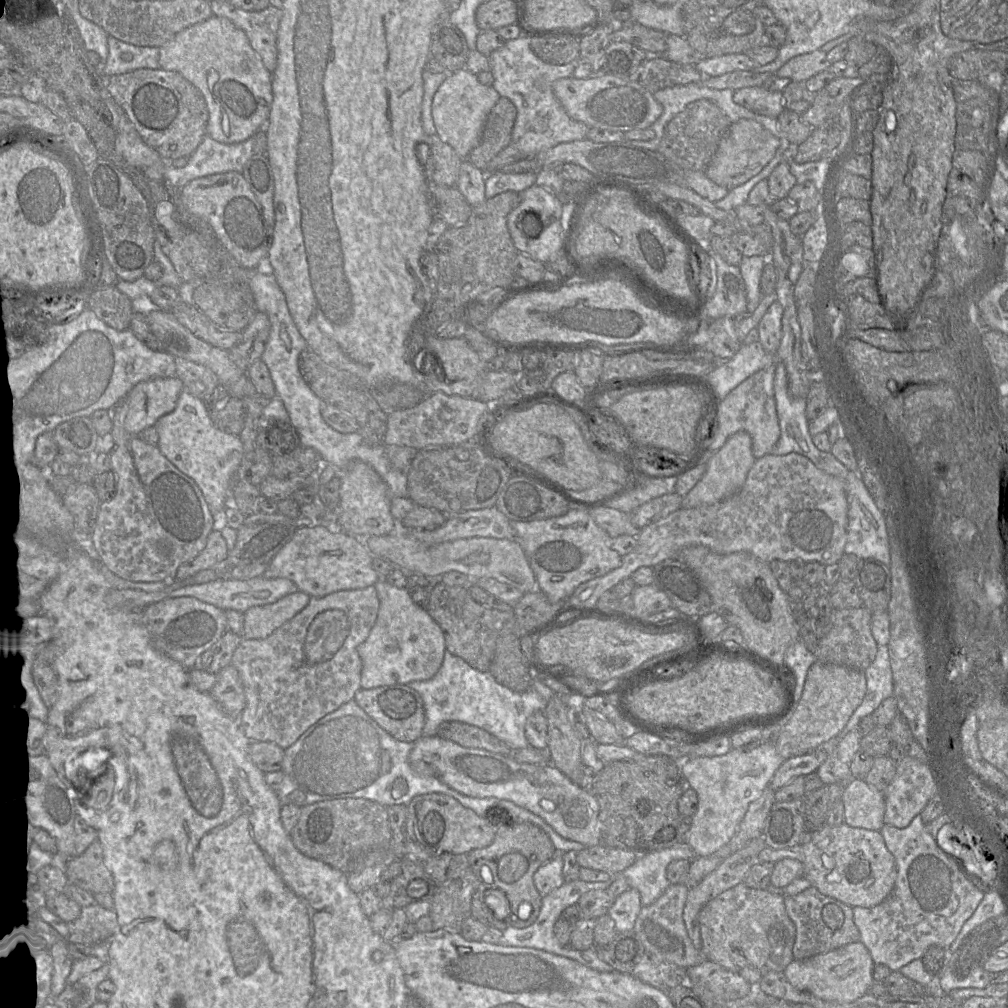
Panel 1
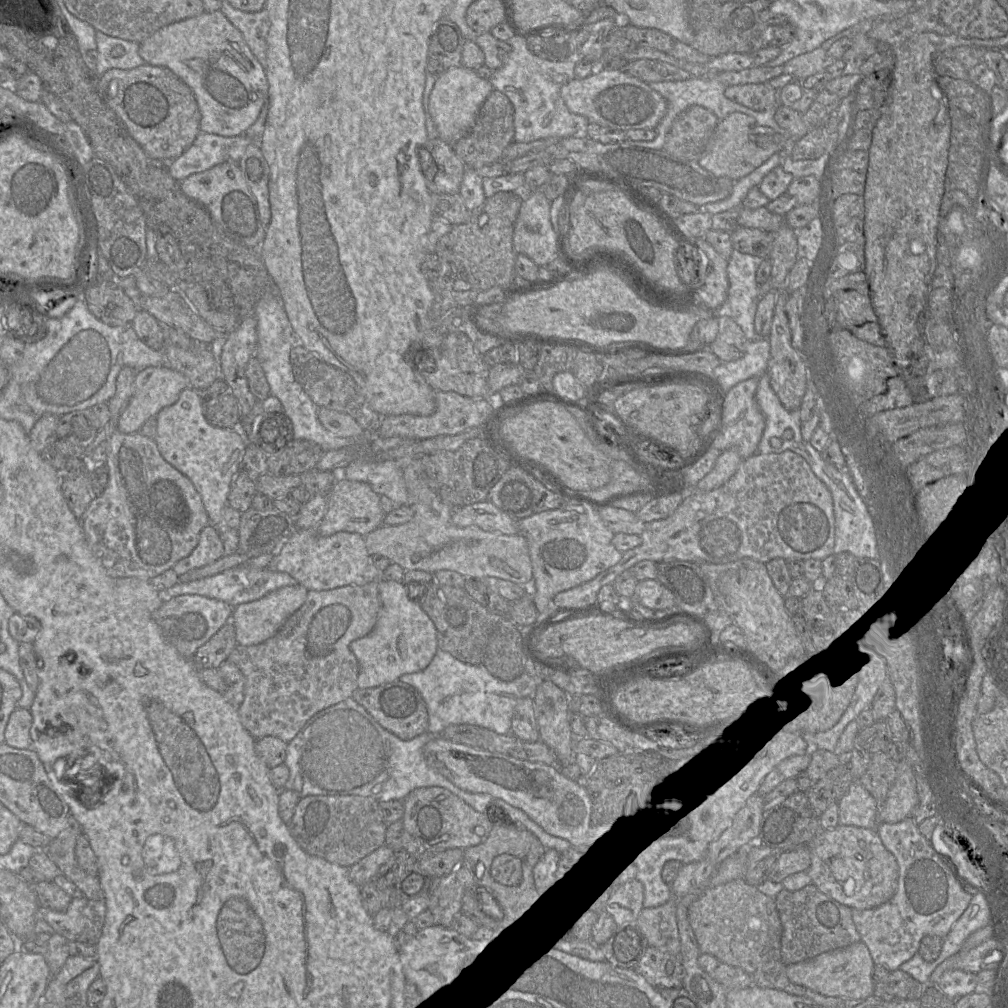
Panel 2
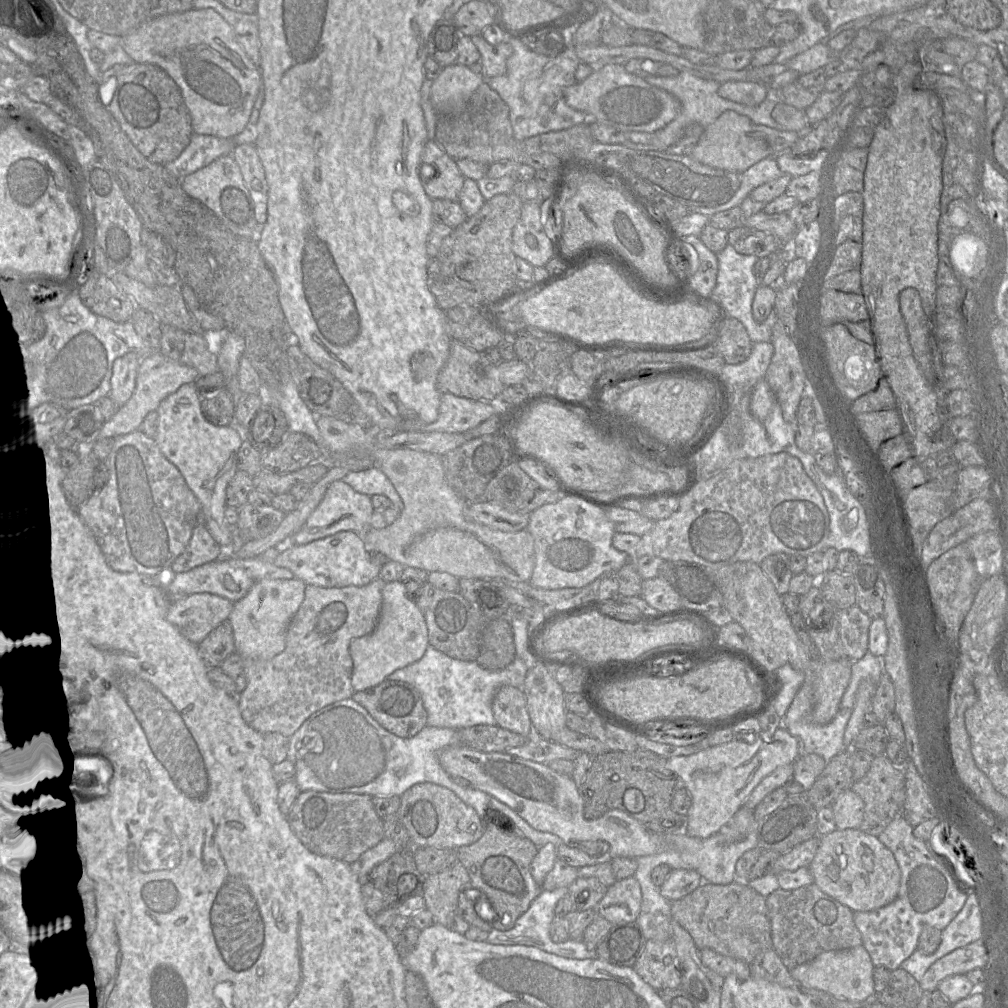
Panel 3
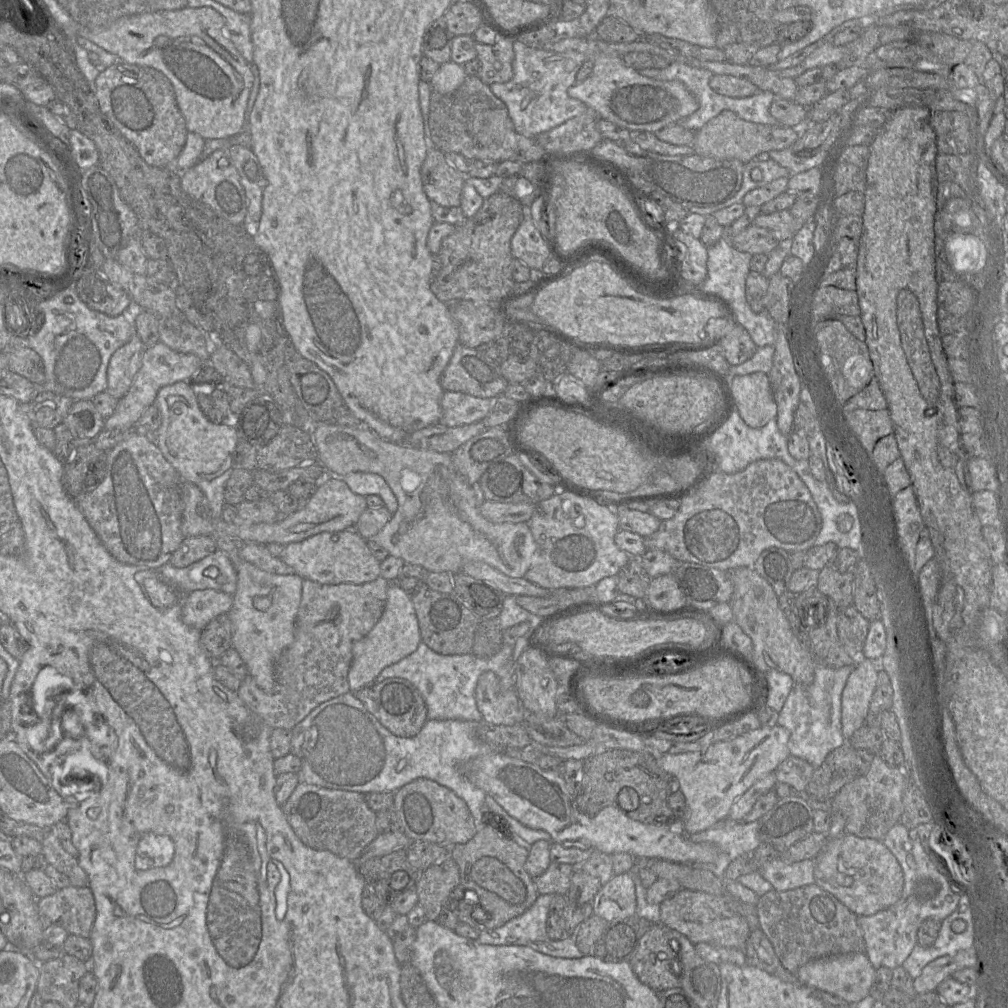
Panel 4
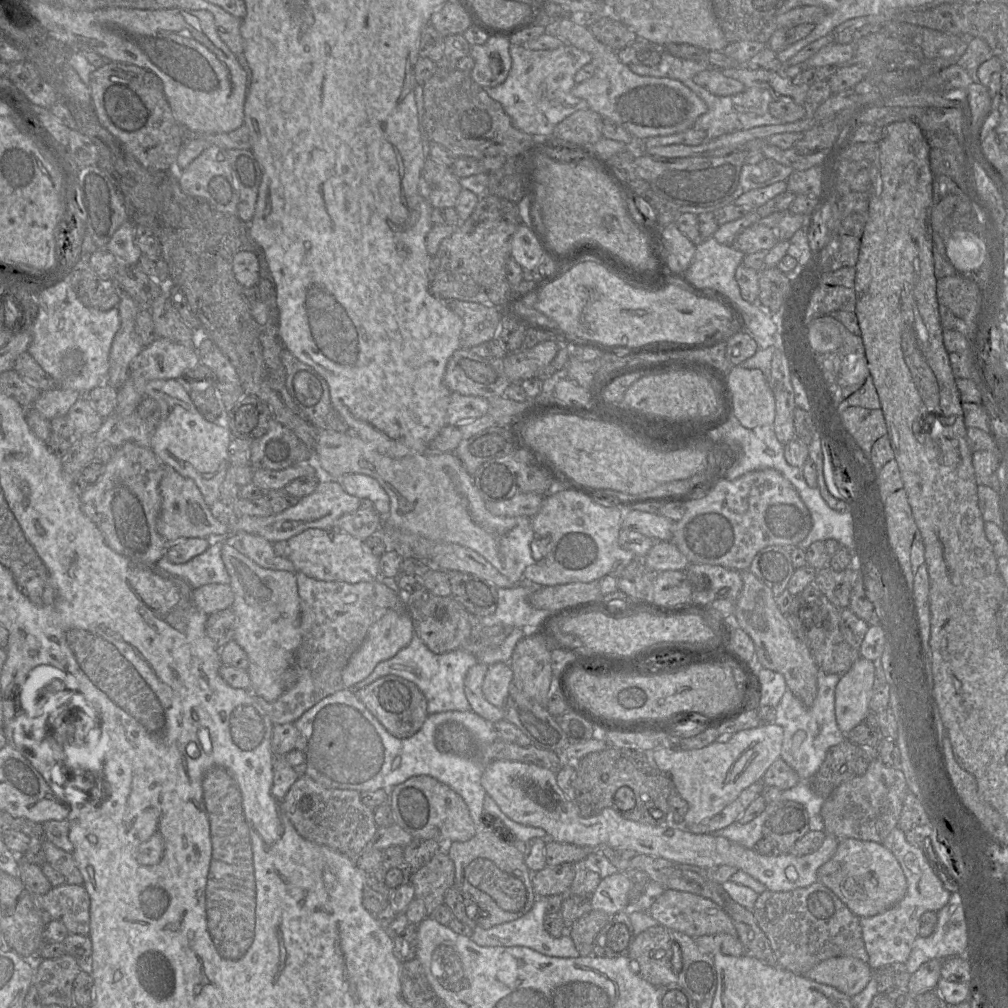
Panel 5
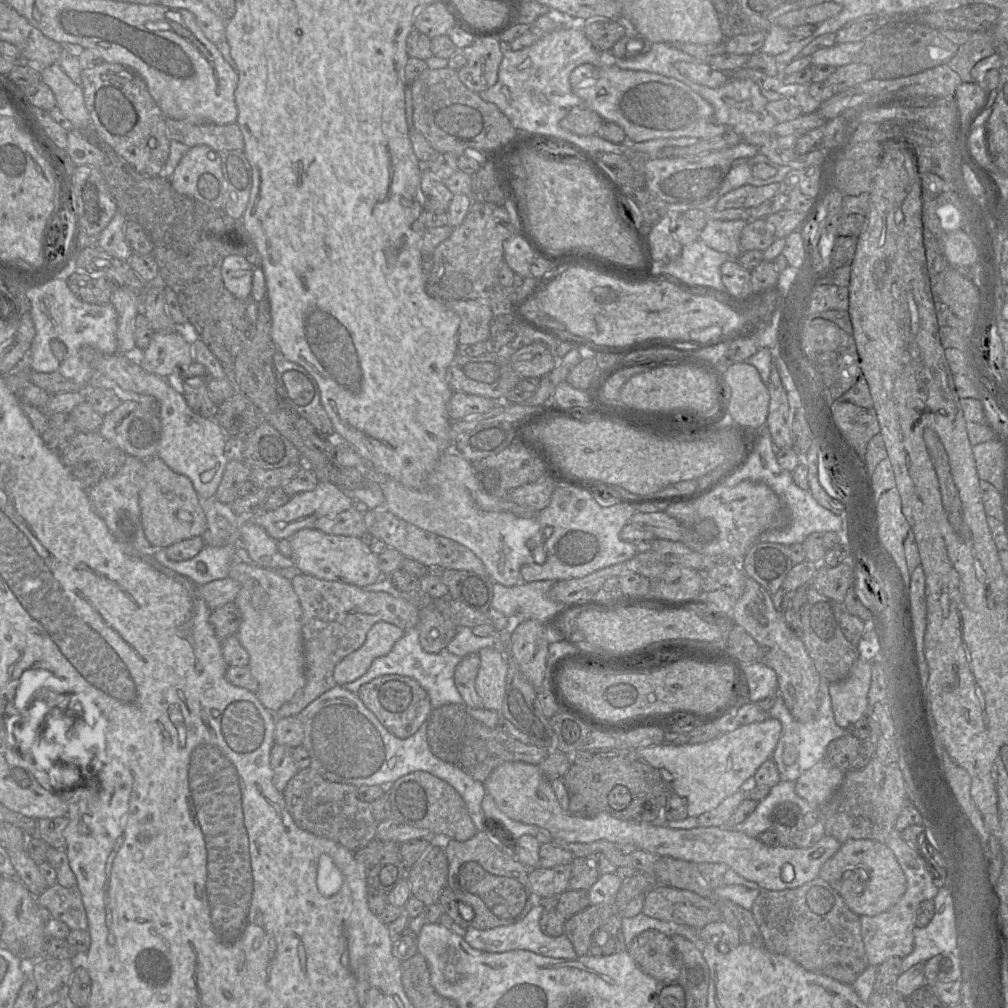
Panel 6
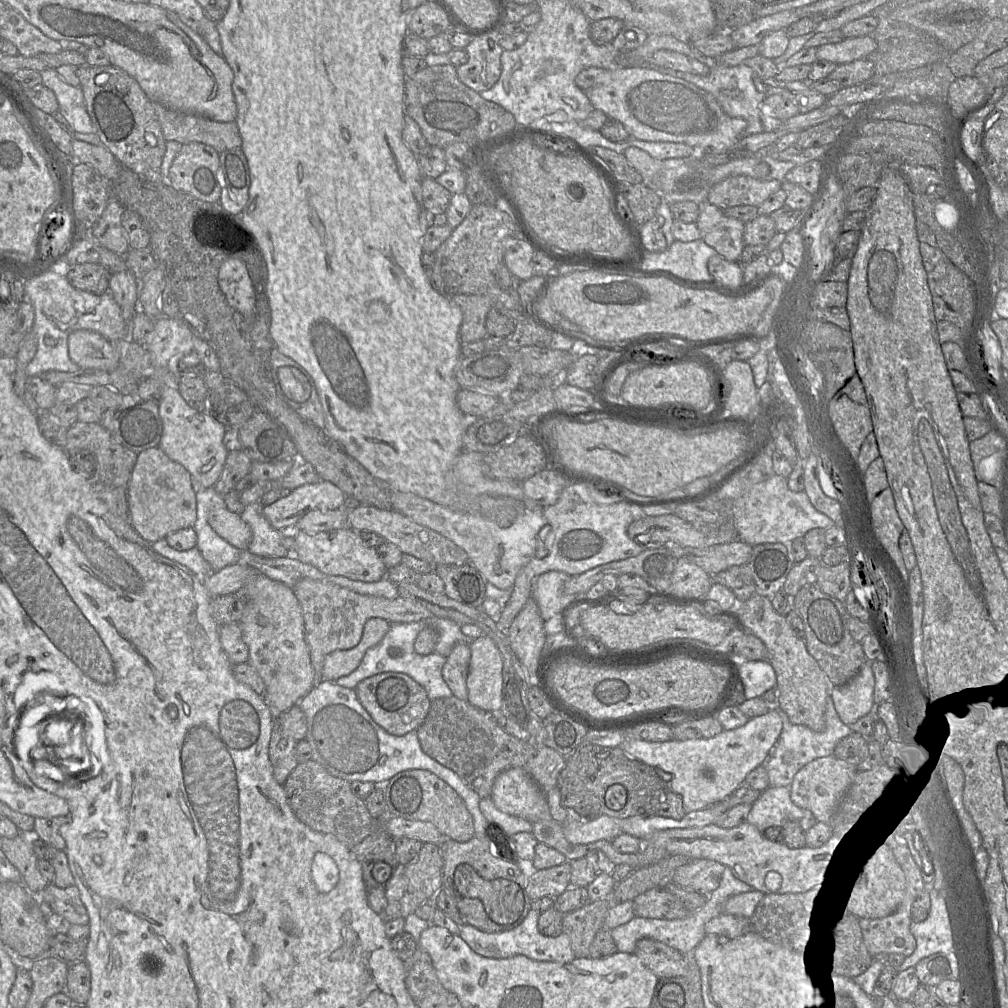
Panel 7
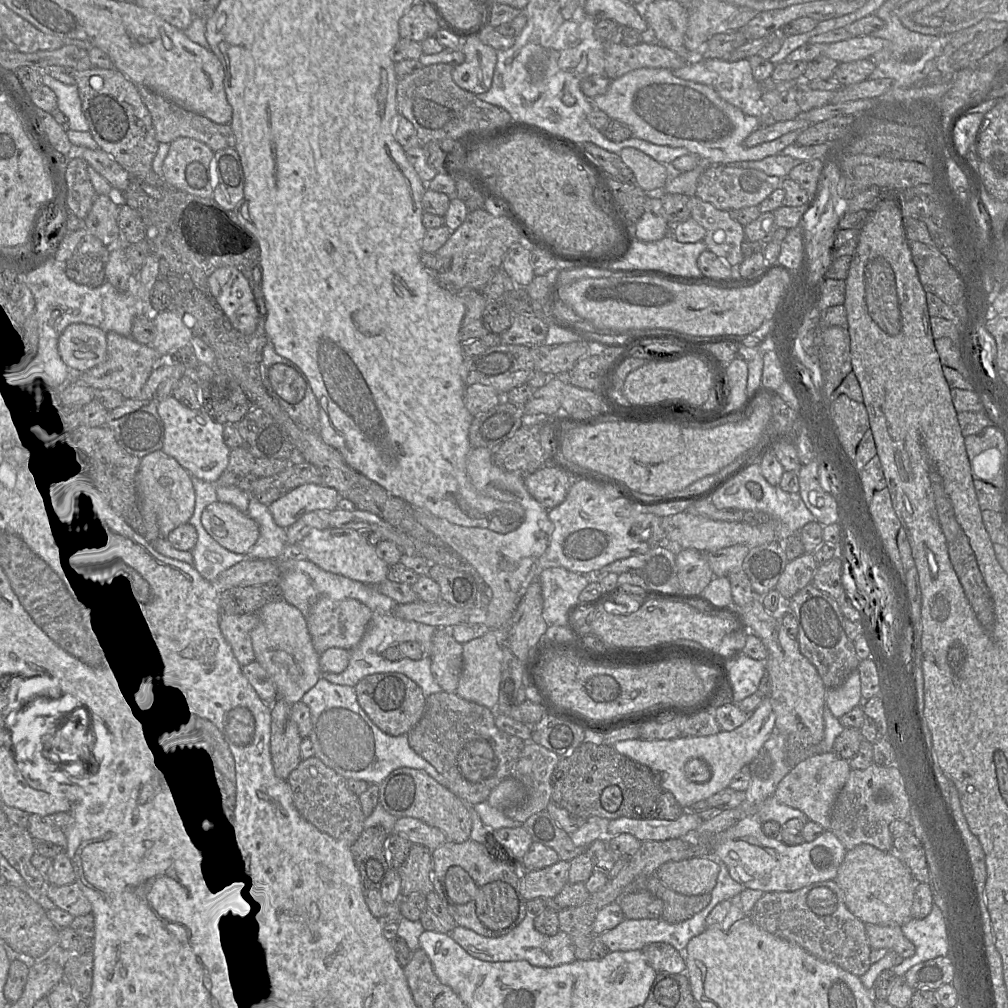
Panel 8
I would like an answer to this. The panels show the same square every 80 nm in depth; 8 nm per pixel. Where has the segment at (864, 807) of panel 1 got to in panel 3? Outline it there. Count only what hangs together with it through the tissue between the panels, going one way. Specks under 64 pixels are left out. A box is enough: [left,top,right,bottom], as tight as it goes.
[832,789,864,829]

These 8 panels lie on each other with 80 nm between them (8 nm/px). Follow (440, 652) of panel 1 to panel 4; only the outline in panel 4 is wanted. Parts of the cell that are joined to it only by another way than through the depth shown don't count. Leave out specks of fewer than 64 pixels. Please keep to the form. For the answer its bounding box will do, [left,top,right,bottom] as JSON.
[348,582,421,692]

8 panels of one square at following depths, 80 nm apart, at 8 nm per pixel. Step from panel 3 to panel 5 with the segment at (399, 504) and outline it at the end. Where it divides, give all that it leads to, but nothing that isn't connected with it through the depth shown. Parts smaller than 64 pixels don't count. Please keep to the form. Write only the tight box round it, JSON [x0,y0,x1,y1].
[337,474,390,517]

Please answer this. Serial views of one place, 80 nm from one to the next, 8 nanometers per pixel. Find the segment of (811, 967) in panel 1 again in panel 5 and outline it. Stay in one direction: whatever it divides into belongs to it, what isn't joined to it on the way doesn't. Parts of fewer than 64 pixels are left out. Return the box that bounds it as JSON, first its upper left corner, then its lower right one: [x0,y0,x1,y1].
[804,956,873,997]

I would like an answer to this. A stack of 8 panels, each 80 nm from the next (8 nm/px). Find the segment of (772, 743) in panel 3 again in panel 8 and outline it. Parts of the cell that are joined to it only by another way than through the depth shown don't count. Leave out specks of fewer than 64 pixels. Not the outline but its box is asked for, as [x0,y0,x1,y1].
[614,698,776,808]

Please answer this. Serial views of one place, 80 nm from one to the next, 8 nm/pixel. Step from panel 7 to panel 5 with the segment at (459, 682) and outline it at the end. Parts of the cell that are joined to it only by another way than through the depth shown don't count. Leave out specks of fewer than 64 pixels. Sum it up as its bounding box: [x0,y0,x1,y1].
[464,663,505,723]

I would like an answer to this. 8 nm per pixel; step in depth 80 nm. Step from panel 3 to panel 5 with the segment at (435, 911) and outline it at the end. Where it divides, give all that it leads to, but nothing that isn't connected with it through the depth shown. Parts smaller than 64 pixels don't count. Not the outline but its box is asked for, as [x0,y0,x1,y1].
[410,852,455,916]

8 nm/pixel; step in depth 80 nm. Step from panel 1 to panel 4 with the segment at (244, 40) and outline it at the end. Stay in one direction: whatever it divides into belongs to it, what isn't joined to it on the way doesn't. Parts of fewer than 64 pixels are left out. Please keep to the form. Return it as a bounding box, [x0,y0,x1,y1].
[78,7,254,139]

